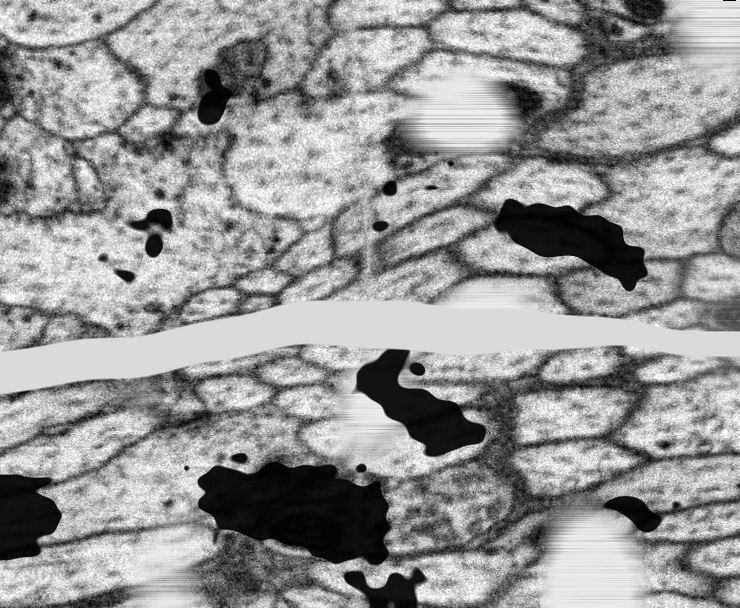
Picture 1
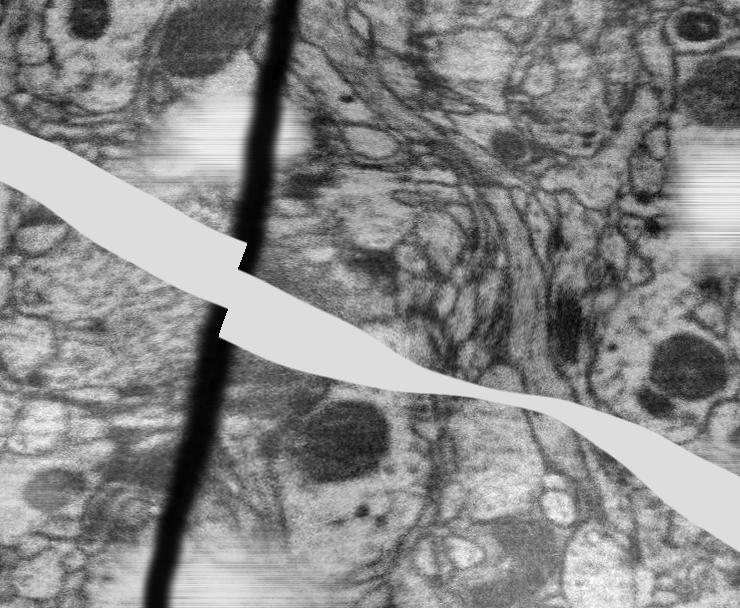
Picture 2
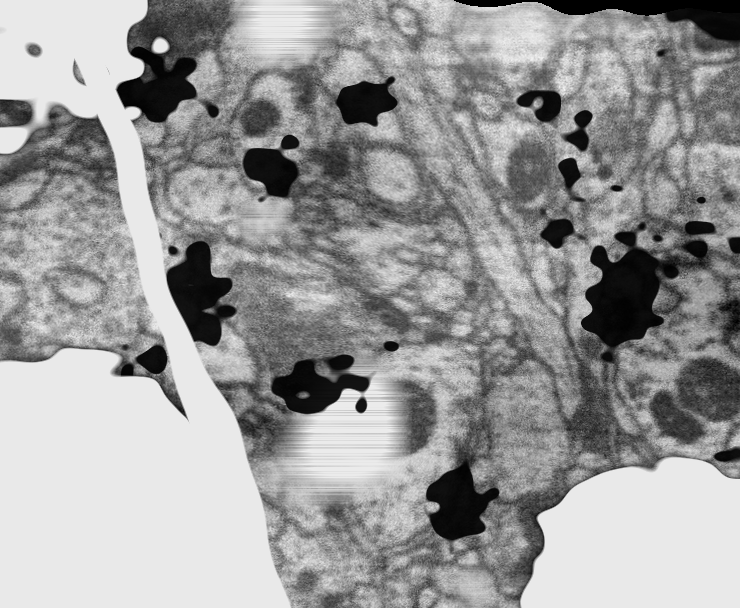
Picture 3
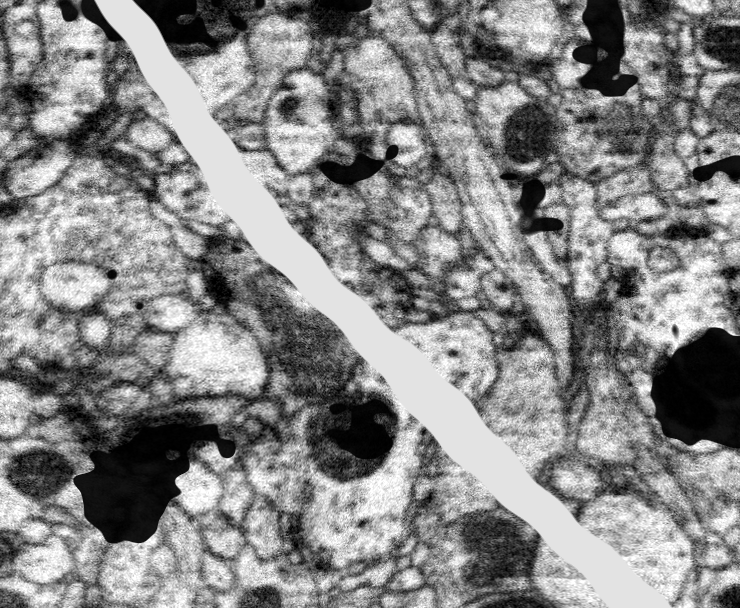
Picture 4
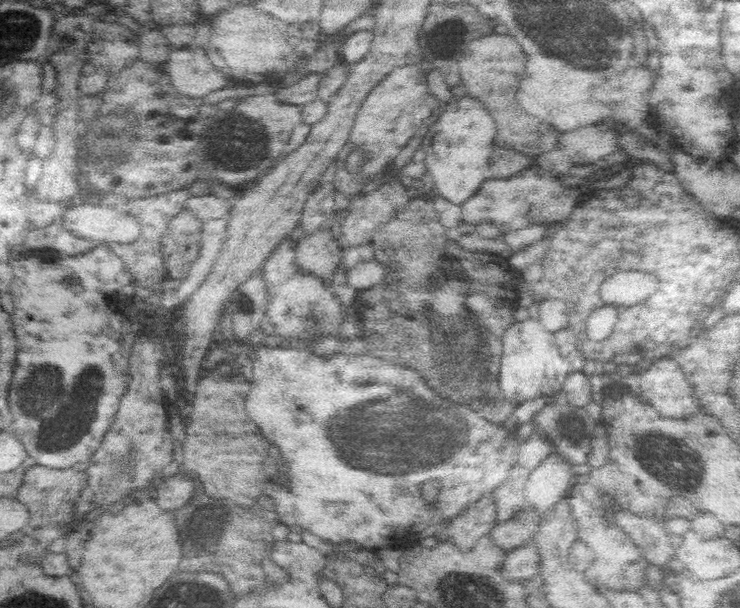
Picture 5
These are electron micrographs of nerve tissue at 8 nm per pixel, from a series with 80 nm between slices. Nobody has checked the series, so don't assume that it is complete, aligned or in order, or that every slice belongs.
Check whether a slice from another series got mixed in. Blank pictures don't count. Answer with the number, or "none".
1

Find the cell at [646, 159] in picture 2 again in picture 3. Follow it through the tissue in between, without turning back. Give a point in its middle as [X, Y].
[662, 199]

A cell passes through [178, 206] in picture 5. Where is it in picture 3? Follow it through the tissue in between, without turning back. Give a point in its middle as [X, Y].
[586, 274]

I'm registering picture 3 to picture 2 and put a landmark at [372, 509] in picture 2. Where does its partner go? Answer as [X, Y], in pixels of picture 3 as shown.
[416, 479]

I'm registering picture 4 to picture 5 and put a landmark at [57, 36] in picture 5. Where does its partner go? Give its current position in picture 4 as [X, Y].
[691, 50]

